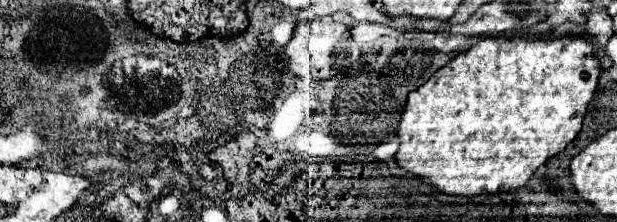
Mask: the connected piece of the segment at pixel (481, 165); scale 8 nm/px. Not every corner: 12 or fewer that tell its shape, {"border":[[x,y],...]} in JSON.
{"border":[[482,37],[408,95],[396,163],[526,185],[578,135],[584,37]]}

